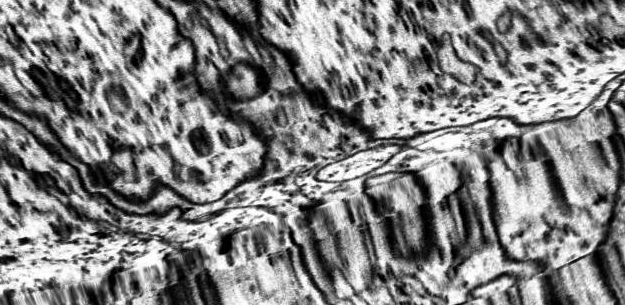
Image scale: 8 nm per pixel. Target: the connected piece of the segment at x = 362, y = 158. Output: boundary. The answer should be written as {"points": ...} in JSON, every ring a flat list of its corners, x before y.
{"points":[[386,144,386,146,370,148,370,150,360,150,360,152,352,154,352,156,346,156,346,158,342,158,338,162,328,164,326,168,322,168,316,174,316,178,318,180,328,180,328,182,344,182,348,178,366,176,372,170,386,164,400,150,402,150,400,144]]}

